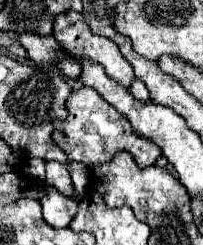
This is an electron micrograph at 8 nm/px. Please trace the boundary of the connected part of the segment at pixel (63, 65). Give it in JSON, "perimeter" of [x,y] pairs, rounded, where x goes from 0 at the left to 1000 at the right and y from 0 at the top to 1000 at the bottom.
{"perimeter":[[[291,253],[281,261],[291,269],[291,286],[320,302],[320,318],[360,318],[360,327],[379,327],[389,318],[389,302],[399,302],[399,269],[379,261],[379,253]]]}

